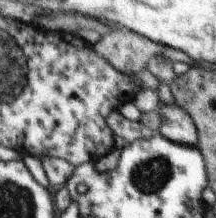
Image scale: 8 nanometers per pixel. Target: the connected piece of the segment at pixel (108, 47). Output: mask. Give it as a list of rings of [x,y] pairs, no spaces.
[[[122,27],[102,35],[93,48],[112,68],[132,74],[143,70],[152,54],[162,50],[160,44],[148,39]]]

